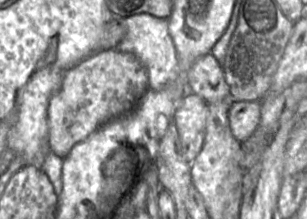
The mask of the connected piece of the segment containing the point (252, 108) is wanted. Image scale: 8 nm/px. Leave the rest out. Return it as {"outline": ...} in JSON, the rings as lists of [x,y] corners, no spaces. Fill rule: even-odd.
{"outline":[[[233,101],[228,108],[229,125],[233,136],[246,141],[257,129],[260,121],[261,101]]]}

